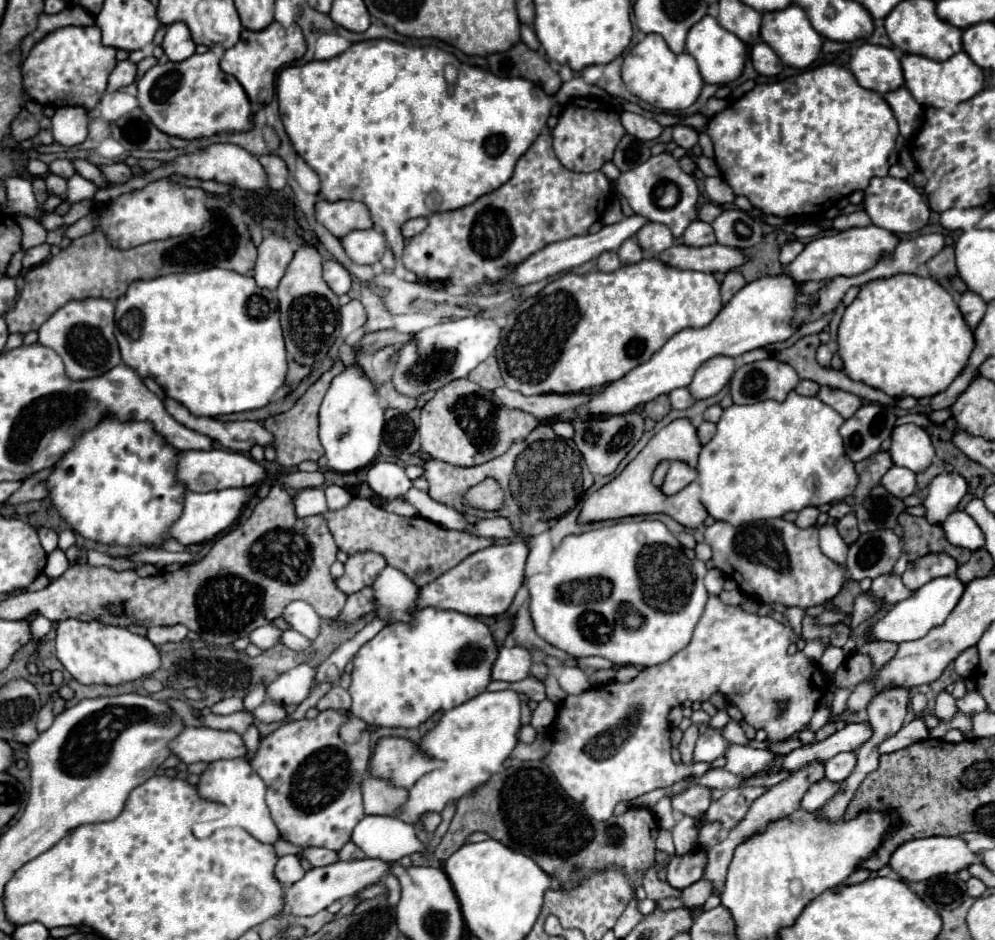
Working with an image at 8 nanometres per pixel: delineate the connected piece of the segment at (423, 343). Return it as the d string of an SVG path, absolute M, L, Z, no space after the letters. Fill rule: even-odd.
M466 317L426 327L418 331L410 343L398 349L392 381L400 393L410 397L418 397L432 389L442 389L446 383L466 377L484 359L494 355L498 345L500 345L500 327L494 323L494 319Z

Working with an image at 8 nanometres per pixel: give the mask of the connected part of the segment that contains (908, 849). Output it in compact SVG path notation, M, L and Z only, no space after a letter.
M926 837L926 839L912 839L902 843L890 859L890 869L896 873L896 877L918 883L936 875L946 875L946 873L958 873L960 869L976 863L978 857L968 849L966 841L962 837Z

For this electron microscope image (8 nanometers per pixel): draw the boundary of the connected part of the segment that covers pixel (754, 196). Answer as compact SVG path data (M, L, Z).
M828 63L828 65L820 65L820 67L814 67L814 69L808 69L808 71L800 73L800 75L794 75L794 77L786 77L786 79L776 81L776 83L756 85L748 95L740 97L732 105L732 109L728 107L722 113L710 117L706 133L710 135L710 139L714 143L714 151L716 151L714 159L718 163L718 169L720 169L722 177L728 181L728 185L732 187L732 191L736 195L746 197L754 207L762 209L768 215L792 217L792 215L824 215L828 209L832 209L836 205L838 199L842 199L842 197L846 197L846 195L850 195L854 191L864 191L872 177L886 177L888 169L890 169L888 157L896 147L898 123L896 123L896 117L894 117L890 105L886 103L886 99L882 95L878 95L876 91L868 91L868 89L860 87L850 69L844 69L840 65Z

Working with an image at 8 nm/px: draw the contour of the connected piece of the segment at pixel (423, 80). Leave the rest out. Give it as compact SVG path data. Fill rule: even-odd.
M372 39L372 41L362 41L362 43L354 43L348 47L348 51L326 59L326 61L310 61L306 65L294 65L294 67L286 67L280 75L278 75L278 103L280 103L280 115L286 127L286 133L290 137L292 133L292 145L296 149L296 153L318 173L320 177L320 193L326 197L326 201L340 201L340 199L356 199L356 201L364 201L364 205L370 209L372 221L374 225L380 225L384 229L388 247L392 249L392 253L396 255L396 259L402 257L402 249L404 249L404 237L400 233L400 225L408 219L414 217L428 217L432 213L442 213L442 211L454 211L460 207L466 207L468 203L474 203L478 197L498 189L500 185L504 185L510 177L512 171L520 159L520 155L524 155L524 151L528 151L528 147L536 141L536 137L540 135L540 131L546 127L546 121L550 117L550 107L560 103L564 105L570 95L574 97L604 97L606 91L596 87L596 85L588 85L582 77L574 77L572 81L564 83L560 87L560 91L556 95L546 95L536 83L520 79L520 77L498 77L489 70L477 66L466 65L460 63L452 53L434 47L434 45L424 45L424 47L408 47L402 43L394 43L394 41L386 41L386 39ZM446 65L454 65L458 69L458 79L454 85L448 85L448 81L444 79L444 67Z

